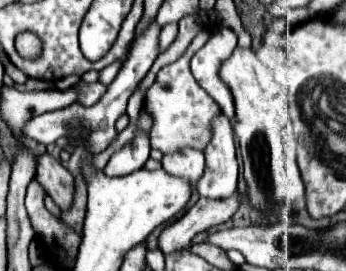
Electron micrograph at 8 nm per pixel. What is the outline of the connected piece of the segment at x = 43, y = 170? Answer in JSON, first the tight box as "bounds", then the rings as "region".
{"bounds":[36,153,74,211],"region":[[[48,153],[38,157],[36,179],[52,197],[52,201],[60,207],[60,211],[68,211],[74,199],[74,177]]]}

